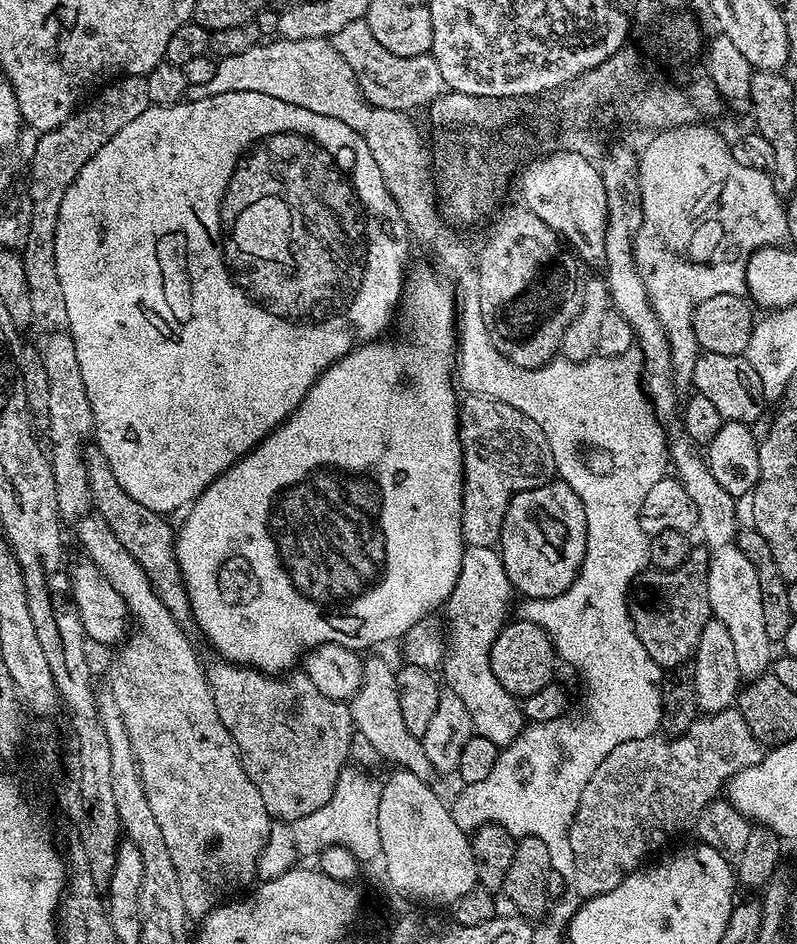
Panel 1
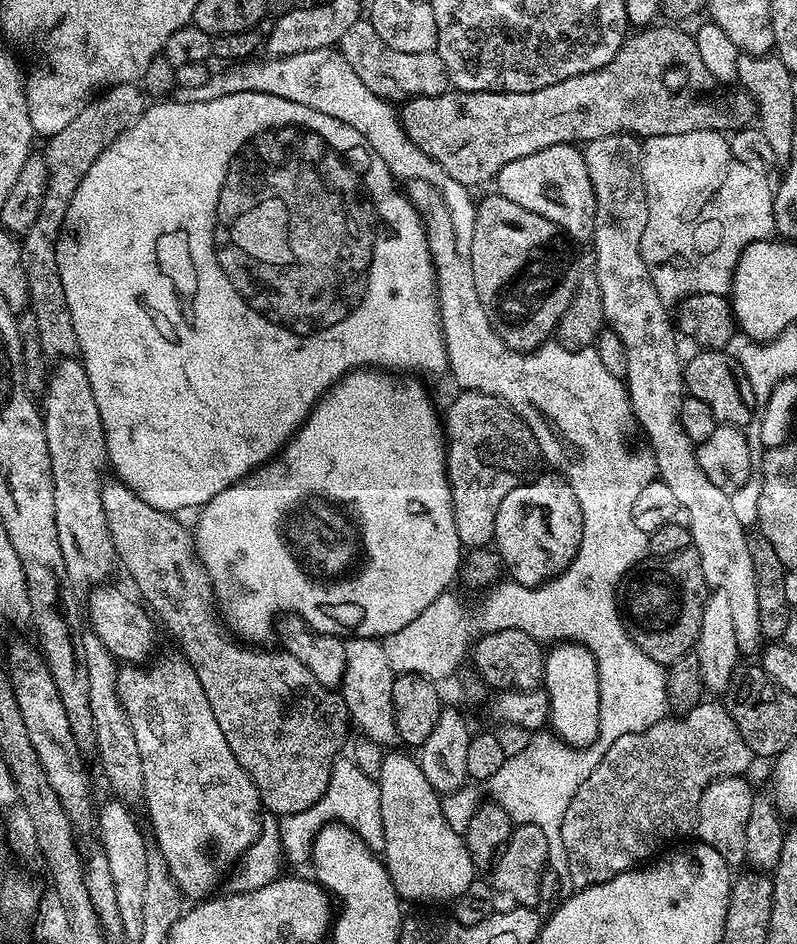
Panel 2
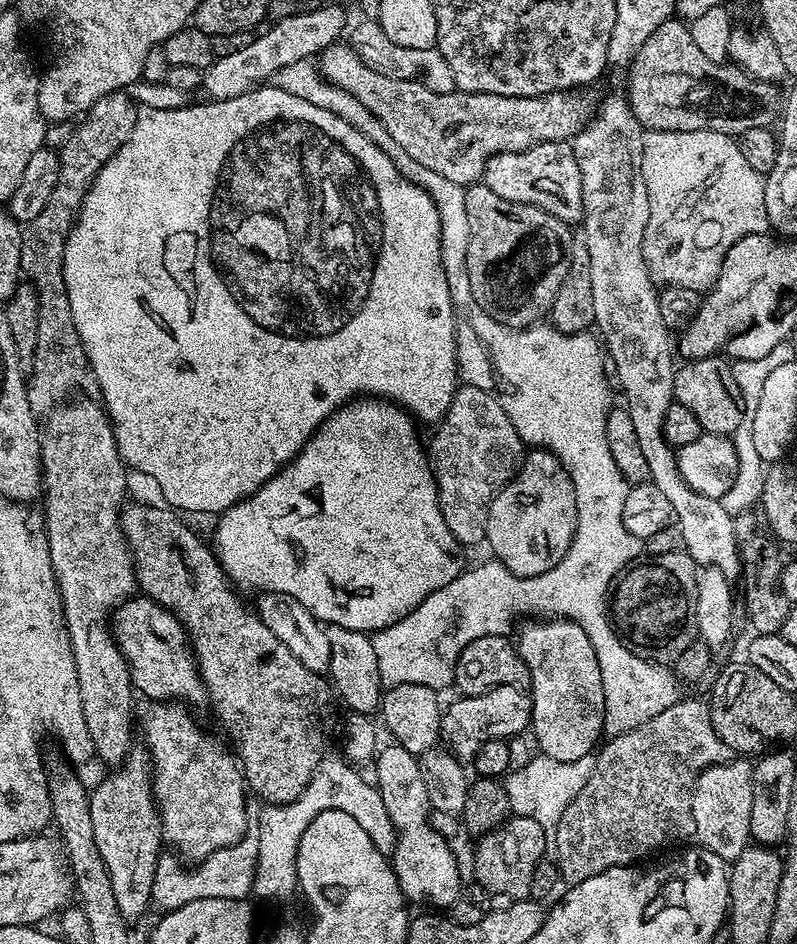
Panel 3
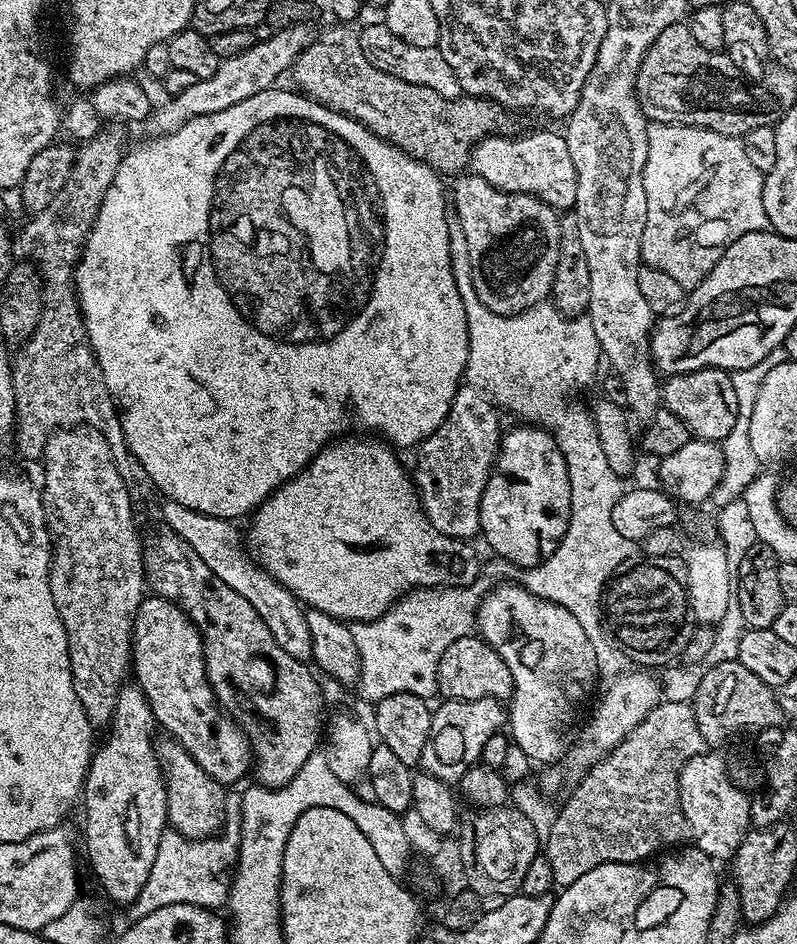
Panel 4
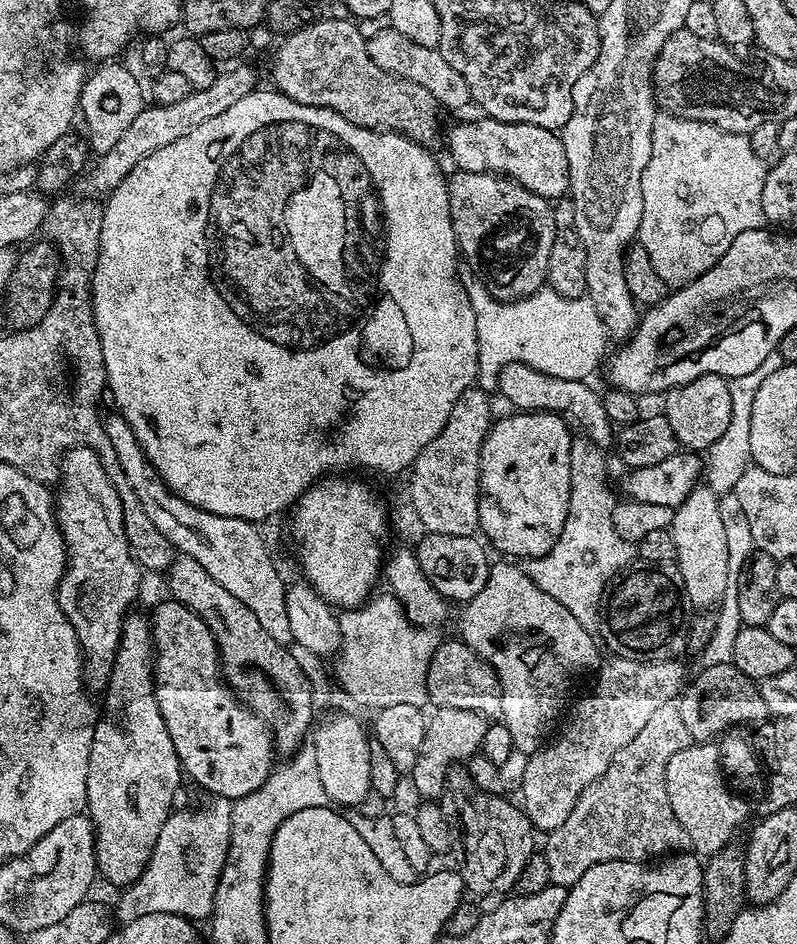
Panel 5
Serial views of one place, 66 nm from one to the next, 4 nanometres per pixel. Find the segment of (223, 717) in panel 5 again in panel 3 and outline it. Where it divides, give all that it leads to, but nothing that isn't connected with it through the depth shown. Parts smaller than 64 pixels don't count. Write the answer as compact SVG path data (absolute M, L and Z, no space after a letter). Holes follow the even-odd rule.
M136 594L113 612L110 627L128 663L132 687L139 695L141 692L149 696L147 699L152 702L187 702L189 705L205 699L204 683L200 681L188 635L170 610L148 596Z

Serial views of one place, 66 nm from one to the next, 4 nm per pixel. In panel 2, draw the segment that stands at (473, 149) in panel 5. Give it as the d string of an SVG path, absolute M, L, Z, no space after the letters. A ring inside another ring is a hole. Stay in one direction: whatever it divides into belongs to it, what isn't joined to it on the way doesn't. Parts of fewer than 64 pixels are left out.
M577 145L546 146L546 150L538 150L538 154L506 162L494 177L495 184L499 195L510 198L510 202L518 202L518 206L526 206L526 210L534 210L534 214L542 214L542 218L554 222L565 237L591 241L596 199L583 151Z

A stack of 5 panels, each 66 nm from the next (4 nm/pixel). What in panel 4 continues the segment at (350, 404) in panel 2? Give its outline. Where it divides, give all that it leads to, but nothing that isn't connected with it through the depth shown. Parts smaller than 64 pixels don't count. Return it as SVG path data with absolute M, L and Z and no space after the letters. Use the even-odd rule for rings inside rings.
M348 434L343 438L333 440L330 444L325 444L323 450L294 479L288 480L276 489L268 499L260 503L260 507L255 512L251 513L252 525L249 526L248 532L246 528L246 544L256 563L265 568L282 586L286 586L286 590L294 592L301 605L322 614L330 614L334 619L345 622L376 620L401 596L415 589L447 585L449 583L448 571L452 568L452 560L456 560L455 583L457 585L467 586L477 583L479 576L476 575L482 572L482 564L480 568L480 560L476 557L475 550L471 548L473 545L462 540L452 540L446 534L434 530L434 526L428 521L428 515L420 506L420 494L416 491L416 485L409 469L407 472L400 465L399 458L396 457L398 455L397 449L376 438L360 439L364 440L355 440L352 434Z

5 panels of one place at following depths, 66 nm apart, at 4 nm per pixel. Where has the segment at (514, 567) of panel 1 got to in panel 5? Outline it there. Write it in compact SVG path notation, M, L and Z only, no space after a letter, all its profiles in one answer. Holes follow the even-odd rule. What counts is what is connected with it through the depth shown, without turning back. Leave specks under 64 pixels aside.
M513 411L513 416L504 416L495 421L492 427L488 429L486 438L482 442L480 451L480 527L479 531L484 532L483 539L489 545L493 544L500 552L505 552L505 557L520 558L524 556L525 561L533 560L539 556L544 556L558 542L558 538L564 529L564 523L568 517L568 507L570 506L570 450L574 433L571 432L569 421L561 415L546 411Z

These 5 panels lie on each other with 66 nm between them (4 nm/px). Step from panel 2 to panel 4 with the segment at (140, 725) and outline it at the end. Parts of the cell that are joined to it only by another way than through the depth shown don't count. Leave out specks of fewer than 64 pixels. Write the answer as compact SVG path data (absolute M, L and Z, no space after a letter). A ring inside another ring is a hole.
M171 738L161 739L158 751L168 786L168 823L175 831L192 840L201 840L204 836L214 836L221 831L226 819L225 785L218 783L206 770L194 762L194 758L184 747Z

